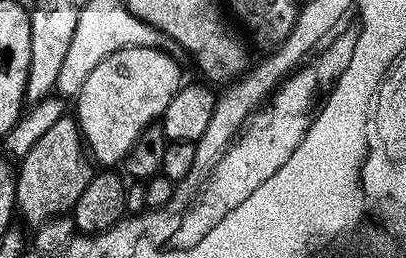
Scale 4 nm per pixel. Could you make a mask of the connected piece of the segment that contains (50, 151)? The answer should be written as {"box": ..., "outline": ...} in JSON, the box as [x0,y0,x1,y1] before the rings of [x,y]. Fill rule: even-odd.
{"box":[16,116,94,227],"outline":[[[65,116],[51,125],[24,158],[19,159],[16,176],[16,210],[29,227],[67,215],[82,196],[94,173],[93,163],[86,153],[84,138],[75,117]],[[20,166],[20,170],[19,170]],[[31,225],[31,226],[30,226]]]}

